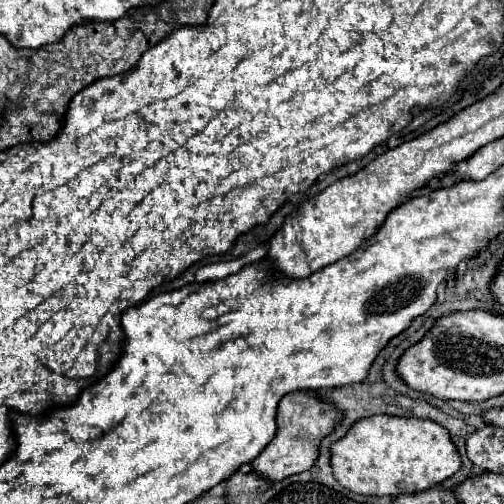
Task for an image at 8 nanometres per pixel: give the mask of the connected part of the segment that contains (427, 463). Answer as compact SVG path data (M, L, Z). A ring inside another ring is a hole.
M375 415L369 419L357 421L341 441L333 443L331 467L337 481L353 493L395 497L395 495L405 495L405 493L419 493L443 483L445 479L449 479L461 469L461 457L457 453L455 443L451 441L449 431L431 419Z

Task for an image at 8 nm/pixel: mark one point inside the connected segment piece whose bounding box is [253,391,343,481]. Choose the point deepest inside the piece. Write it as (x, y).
(292, 451)

